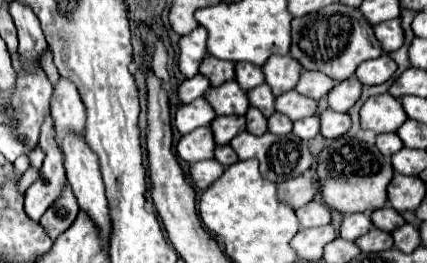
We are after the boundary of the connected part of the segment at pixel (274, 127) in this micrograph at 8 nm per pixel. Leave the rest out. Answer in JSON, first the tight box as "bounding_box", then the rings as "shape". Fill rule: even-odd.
{"bounding_box":[268,113,292,135],"shape":[[[274,113],[268,119],[268,131],[274,133],[274,135],[286,135],[286,133],[292,131],[292,121],[282,113]]]}

